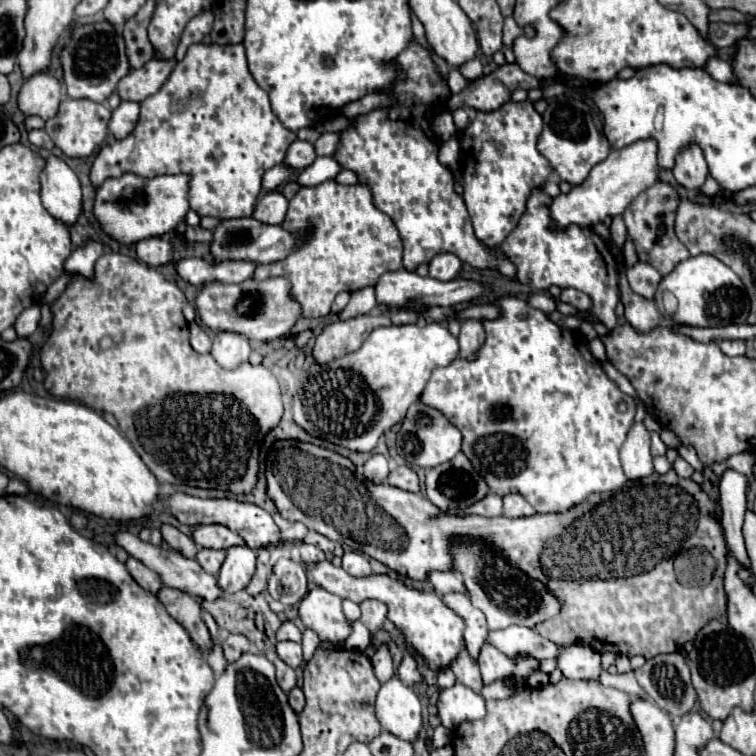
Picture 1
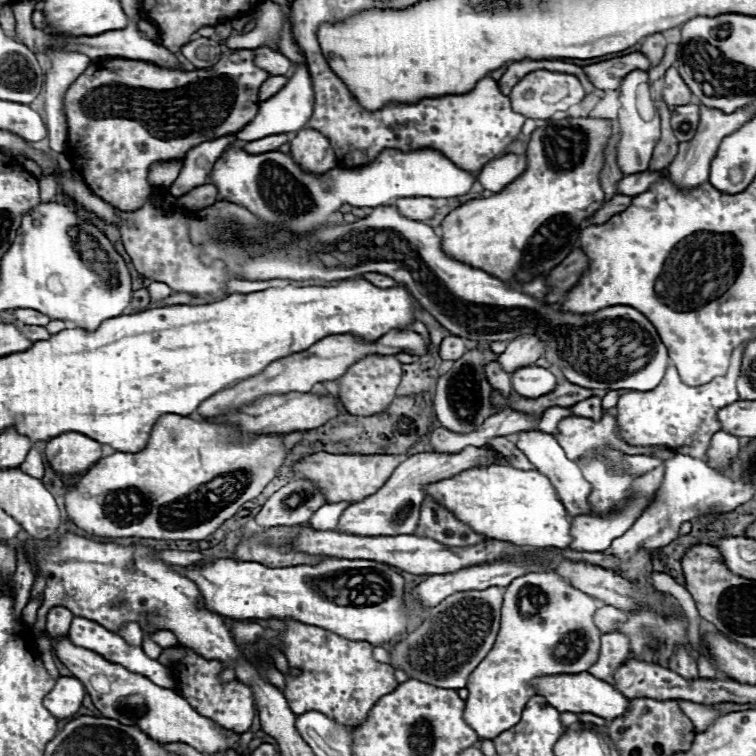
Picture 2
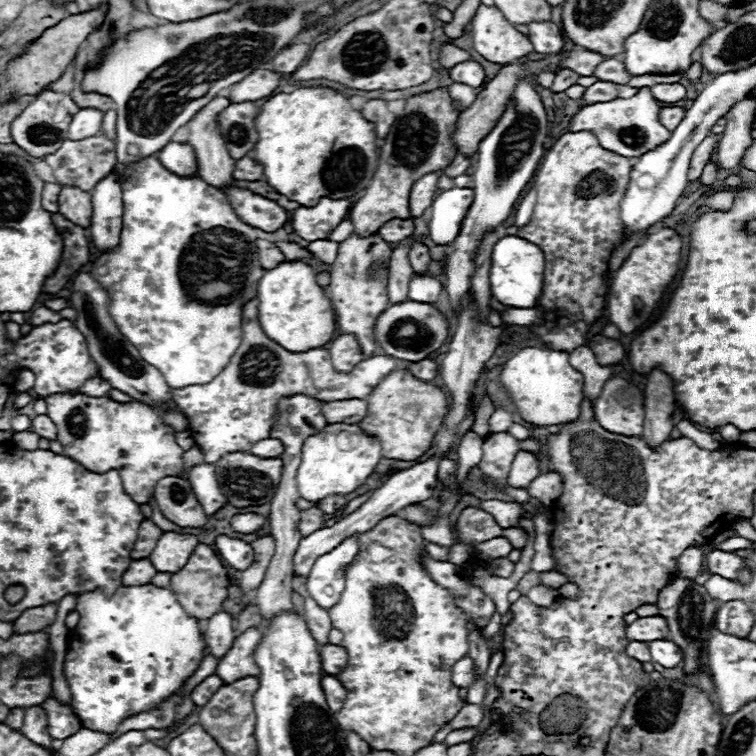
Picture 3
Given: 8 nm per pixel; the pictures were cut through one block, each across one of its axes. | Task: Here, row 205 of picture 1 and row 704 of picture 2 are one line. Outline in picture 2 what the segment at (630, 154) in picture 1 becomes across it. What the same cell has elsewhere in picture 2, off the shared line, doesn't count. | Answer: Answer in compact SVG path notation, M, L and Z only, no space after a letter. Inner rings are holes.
M582 672L582 674L560 674L560 676L544 676L544 678L532 680L532 684L538 690L538 694L544 696L548 700L548 704L552 704L556 710L560 710L560 712L576 712L576 714L590 712L590 714L596 714L596 716L604 718L606 722L612 722L614 718L626 714L628 702L630 702L614 686L610 686L608 682L602 682L602 680L594 678L588 672Z

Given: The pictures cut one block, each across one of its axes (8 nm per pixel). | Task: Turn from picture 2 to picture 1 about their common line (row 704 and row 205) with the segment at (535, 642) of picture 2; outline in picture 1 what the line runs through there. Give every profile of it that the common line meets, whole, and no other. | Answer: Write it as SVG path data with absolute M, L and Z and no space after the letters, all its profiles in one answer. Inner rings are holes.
M506 102L496 112L476 112L470 126L462 138L462 156L460 156L460 170L464 174L462 188L464 188L464 202L472 218L474 234L482 242L502 242L518 224L528 192L532 188L542 188L546 178L552 174L552 168L544 156L540 156L536 144L542 132L542 116L534 110L532 102Z

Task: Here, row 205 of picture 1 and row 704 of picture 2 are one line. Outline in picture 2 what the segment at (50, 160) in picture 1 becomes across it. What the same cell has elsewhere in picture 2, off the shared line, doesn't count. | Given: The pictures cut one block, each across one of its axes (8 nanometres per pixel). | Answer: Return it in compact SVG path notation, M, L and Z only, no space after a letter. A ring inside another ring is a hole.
M60 676L56 686L44 696L44 706L46 710L50 710L50 714L64 720L72 718L80 710L82 698L84 698L84 684L78 678Z

